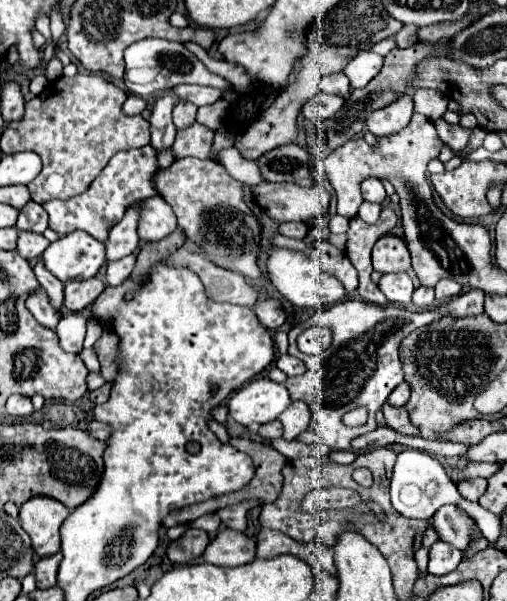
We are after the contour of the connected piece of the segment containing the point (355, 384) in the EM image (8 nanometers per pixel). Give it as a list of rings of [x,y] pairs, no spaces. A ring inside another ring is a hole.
[[[469,290],[463,292],[449,302],[441,304],[435,310],[425,310],[425,312],[407,312],[401,306],[377,306],[359,298],[343,300],[341,304],[331,306],[329,310],[323,310],[309,318],[307,322],[297,324],[289,332],[289,354],[295,354],[307,364],[307,372],[303,376],[289,378],[285,382],[285,388],[289,390],[293,400],[305,400],[311,408],[311,424],[305,432],[297,436],[299,442],[303,444],[315,444],[323,442],[331,450],[349,450],[351,440],[367,434],[377,428],[375,414],[379,408],[387,402],[387,396],[393,392],[397,384],[403,382],[403,368],[399,360],[399,344],[401,340],[427,324],[433,324],[441,320],[443,316],[453,316],[453,318],[465,318],[465,316],[477,316],[483,314],[485,308],[485,292],[481,290]],[[321,324],[327,326],[333,332],[333,342],[331,346],[323,352],[321,358],[301,354],[297,348],[297,336],[305,332],[307,328]],[[365,406],[369,410],[369,420],[359,426],[351,428],[343,424],[343,414],[357,408]]]

